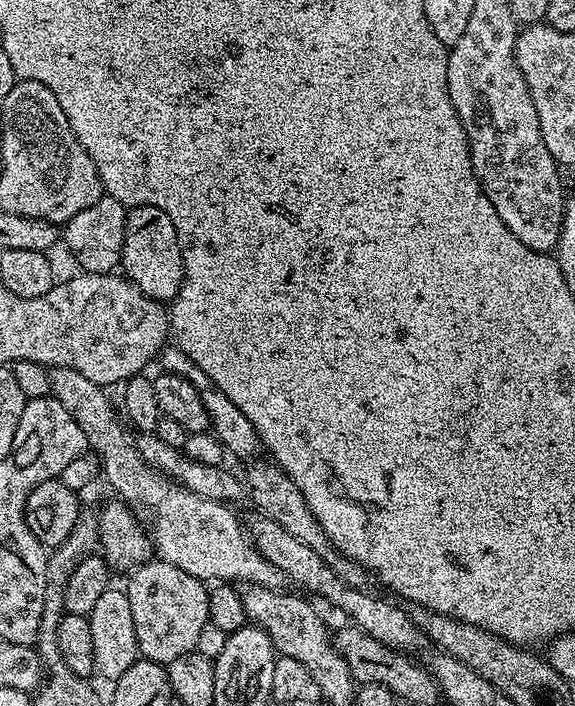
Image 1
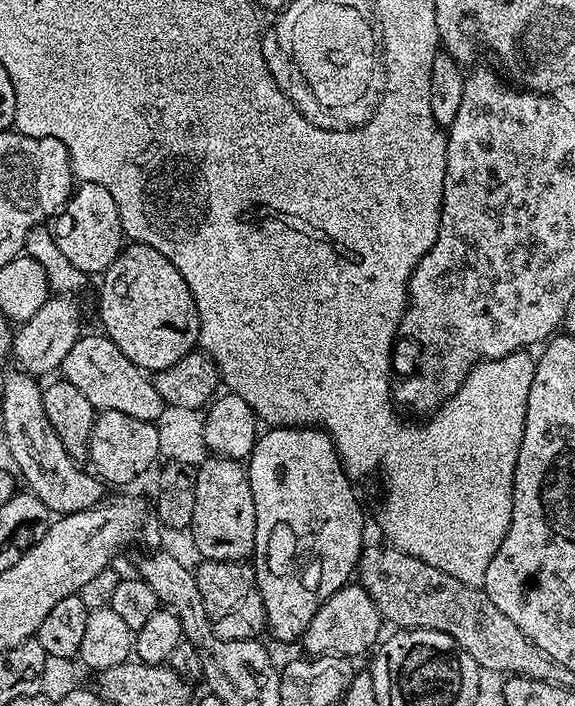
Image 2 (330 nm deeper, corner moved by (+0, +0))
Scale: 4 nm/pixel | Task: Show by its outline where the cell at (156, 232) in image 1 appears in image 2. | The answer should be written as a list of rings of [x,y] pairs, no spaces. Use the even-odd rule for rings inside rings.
[[[129,243],[102,273],[100,324],[103,335],[115,351],[149,374],[174,366],[197,347],[200,319],[186,278],[154,246]]]

